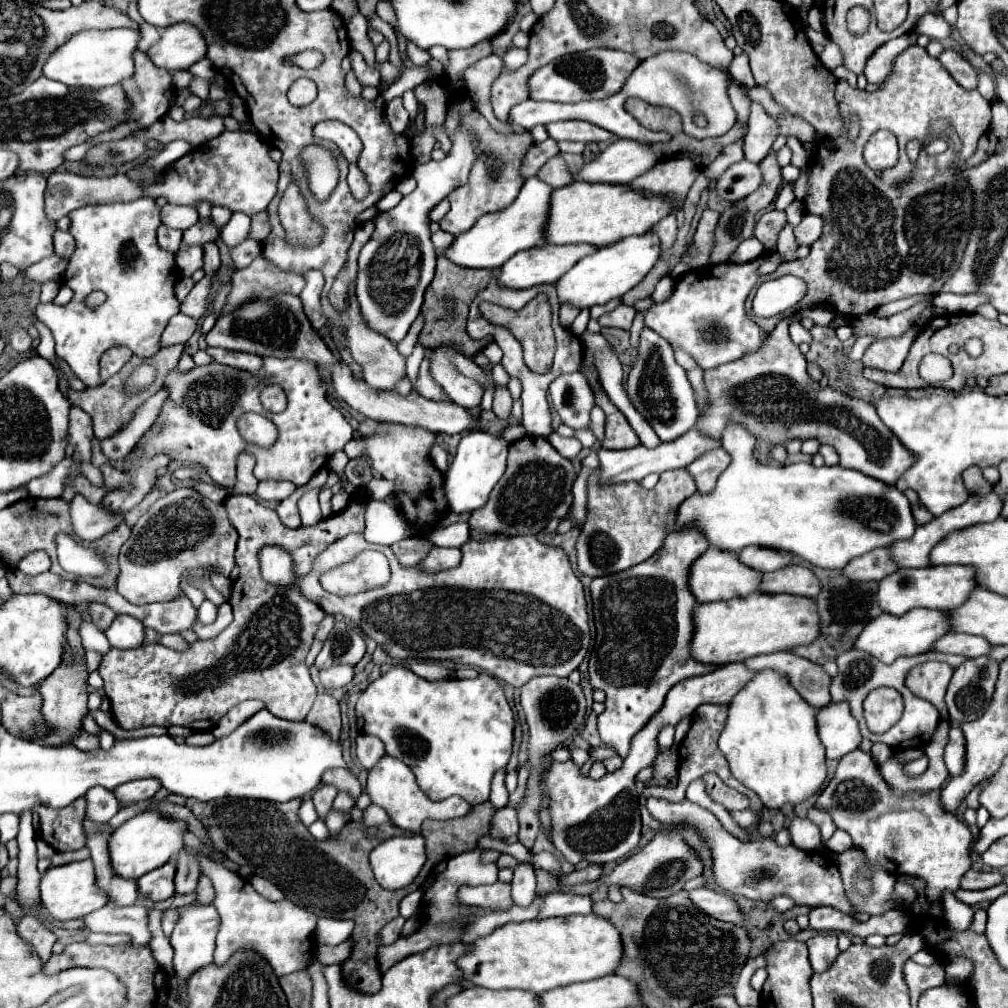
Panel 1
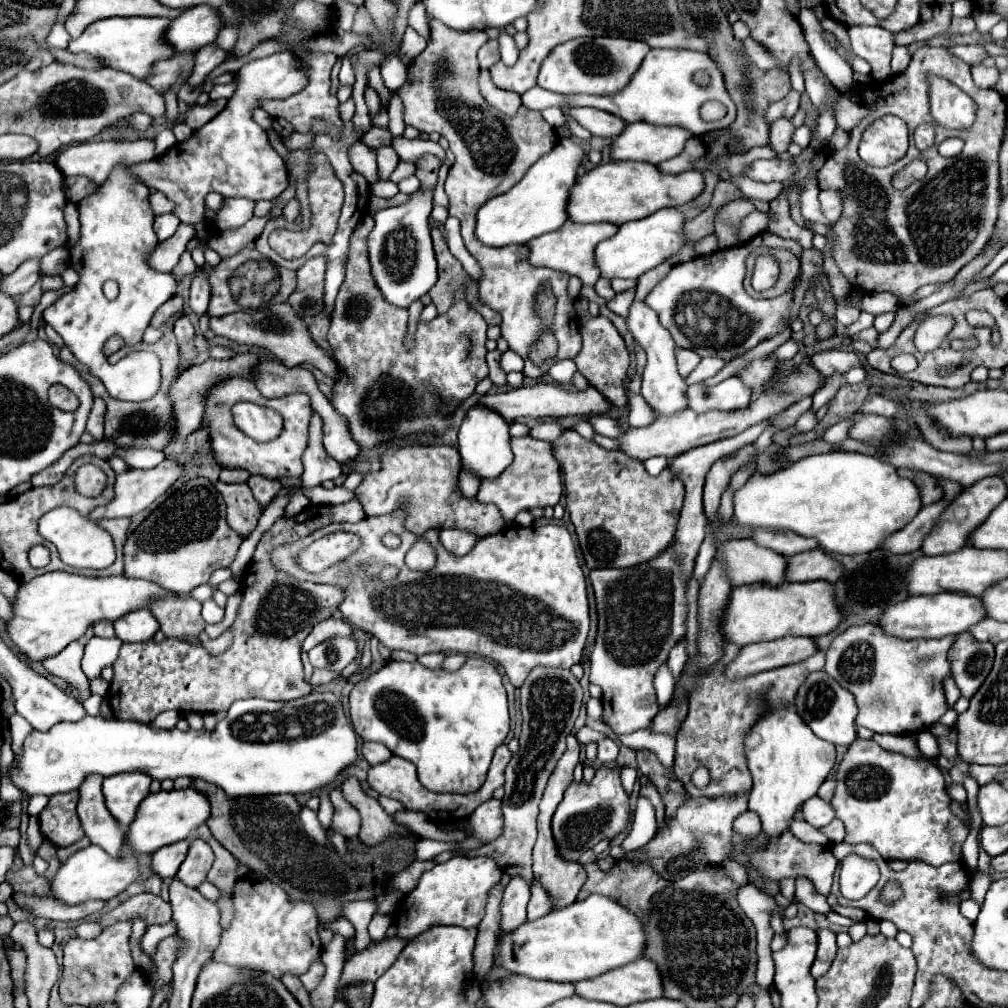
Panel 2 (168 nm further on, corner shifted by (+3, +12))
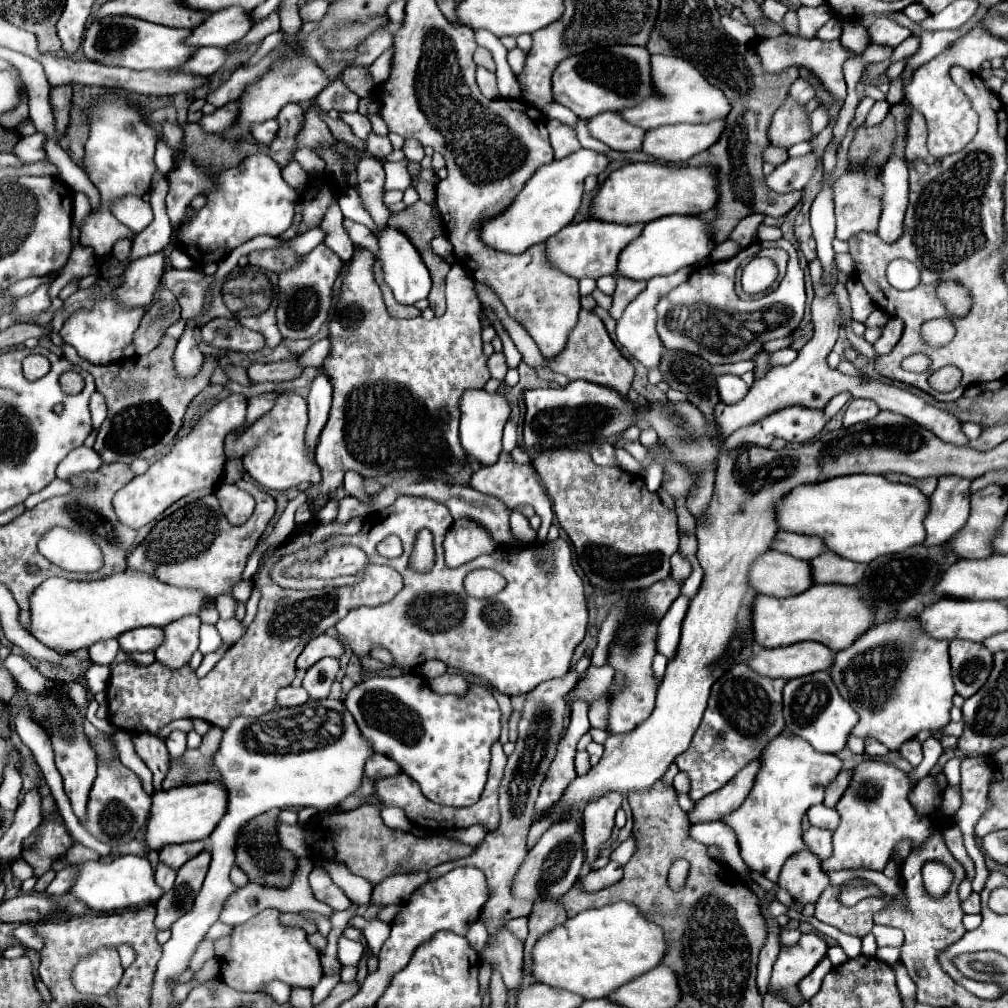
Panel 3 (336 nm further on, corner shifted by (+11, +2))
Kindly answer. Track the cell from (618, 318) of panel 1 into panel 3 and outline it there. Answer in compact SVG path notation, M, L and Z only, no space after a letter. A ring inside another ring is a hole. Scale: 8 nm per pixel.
M617 278L617 290L613 294L613 308L609 310L611 316L615 320L621 318L623 310L627 308L627 304L645 290L647 282L645 280L631 280L631 278Z

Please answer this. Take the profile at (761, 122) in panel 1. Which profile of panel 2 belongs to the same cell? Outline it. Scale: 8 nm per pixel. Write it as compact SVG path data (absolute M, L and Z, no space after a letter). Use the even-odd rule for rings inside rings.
M791 90L783 100L773 102L767 110L765 110L765 120L767 124L773 124L773 120L779 118L793 118L799 110L799 94L795 90Z

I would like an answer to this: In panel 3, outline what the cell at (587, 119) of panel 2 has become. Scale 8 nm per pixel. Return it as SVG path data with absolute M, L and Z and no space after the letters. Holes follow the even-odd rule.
M603 112L587 122L591 136L607 144L611 150L619 152L637 152L641 150L641 138L645 130L621 120L619 112Z

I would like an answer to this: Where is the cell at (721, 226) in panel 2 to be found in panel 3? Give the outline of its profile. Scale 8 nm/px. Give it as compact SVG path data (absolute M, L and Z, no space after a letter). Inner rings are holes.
M751 214L747 218L743 218L731 232L731 240L739 242L743 248L747 248L749 244L753 244L757 240L757 228L759 224L765 220L765 214Z

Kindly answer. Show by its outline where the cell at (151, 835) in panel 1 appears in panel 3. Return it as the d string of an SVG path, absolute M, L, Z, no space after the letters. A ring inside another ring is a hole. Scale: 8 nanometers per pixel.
M205 782L193 786L179 786L173 790L159 790L153 794L153 806L147 822L145 840L151 848L161 850L165 844L181 844L193 840L205 840L225 816L229 792L221 782Z

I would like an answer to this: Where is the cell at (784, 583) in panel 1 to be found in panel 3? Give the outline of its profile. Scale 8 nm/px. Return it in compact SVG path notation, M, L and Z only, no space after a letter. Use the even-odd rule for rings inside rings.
M829 550L811 560L813 580L817 584L857 584L861 582L861 574L865 574L865 566L869 564L851 562Z

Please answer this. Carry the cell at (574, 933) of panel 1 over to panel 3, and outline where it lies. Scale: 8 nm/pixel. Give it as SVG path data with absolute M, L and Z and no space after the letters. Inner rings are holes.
M617 902L603 908L585 910L569 918L565 924L557 926L553 932L539 938L533 948L533 976L541 984L557 986L581 994L583 998L607 998L623 984L659 966L661 958L665 956L665 950L667 950L667 942L661 926L649 922L641 912L637 912L637 906L629 902Z

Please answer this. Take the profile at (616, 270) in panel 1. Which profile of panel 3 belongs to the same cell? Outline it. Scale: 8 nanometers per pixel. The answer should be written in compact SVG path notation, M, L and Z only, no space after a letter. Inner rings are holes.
M663 216L645 226L639 238L635 238L619 256L619 270L615 276L627 276L633 280L649 280L663 274L673 274L679 268L693 266L707 258L715 246L711 236L711 222L699 216Z

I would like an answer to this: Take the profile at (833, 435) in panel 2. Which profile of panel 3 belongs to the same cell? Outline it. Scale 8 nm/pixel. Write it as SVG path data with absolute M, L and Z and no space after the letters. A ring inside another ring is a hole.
M853 398L845 410L843 416L843 426L853 426L857 422L867 422L873 420L877 416L879 408L873 400L865 400L865 398Z

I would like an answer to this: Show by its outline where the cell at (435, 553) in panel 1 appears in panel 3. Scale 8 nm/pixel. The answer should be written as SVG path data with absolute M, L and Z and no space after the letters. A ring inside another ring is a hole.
M455 522L445 536L443 548L447 566L457 568L481 554L493 554L499 550L499 544L493 542L477 522Z

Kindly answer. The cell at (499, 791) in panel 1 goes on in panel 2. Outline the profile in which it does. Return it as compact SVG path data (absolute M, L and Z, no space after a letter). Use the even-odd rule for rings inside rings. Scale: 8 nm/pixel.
M501 744L497 750L495 750L495 756L493 756L491 765L487 772L487 780L485 784L477 790L477 792L471 792L471 794L437 794L437 792L431 792L427 790L425 786L421 786L421 782L417 780L417 772L415 772L415 766L401 758L401 756L391 756L385 764L377 764L377 766L371 766L369 774L367 774L367 782L373 790L377 790L381 796L387 796L387 798L393 798L393 800L399 800L405 810L407 808L415 808L413 812L423 812L427 814L433 822L437 824L455 823L455 820L459 820L457 816L457 810L461 808L461 820L469 818L473 814L473 810L477 806L481 806L485 800L491 800L493 798L493 786L495 790L503 786L505 778L503 778L503 772L505 772L505 766L507 762L511 760L511 752L505 744ZM443 822L443 823L440 823Z

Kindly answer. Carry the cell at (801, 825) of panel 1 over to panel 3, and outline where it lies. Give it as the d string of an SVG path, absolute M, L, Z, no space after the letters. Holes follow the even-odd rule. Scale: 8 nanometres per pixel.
M817 804L817 806L809 808L807 816L809 816L809 822L811 822L813 826L819 826L819 828L835 830L835 828L839 826L837 810L835 810L835 808L827 808L827 806L823 806L823 804Z

